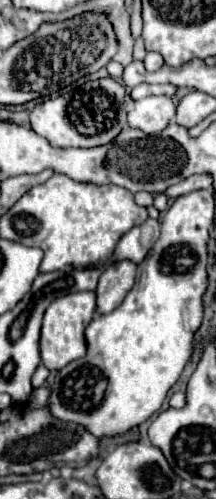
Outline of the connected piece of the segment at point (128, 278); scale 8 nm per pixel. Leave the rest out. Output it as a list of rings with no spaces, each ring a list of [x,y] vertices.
[[[122,260],[106,268],[100,276],[100,284],[96,288],[96,312],[110,314],[118,304],[122,304],[124,296],[130,292],[136,276],[136,264]]]

